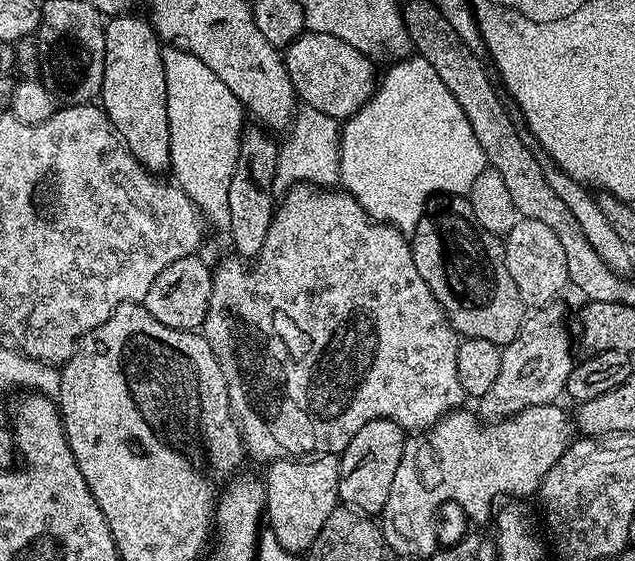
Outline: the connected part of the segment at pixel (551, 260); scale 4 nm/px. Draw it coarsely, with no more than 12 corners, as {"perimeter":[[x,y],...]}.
{"perimeter":[[520,218],[503,240],[528,309],[568,287],[565,249],[545,222]]}

